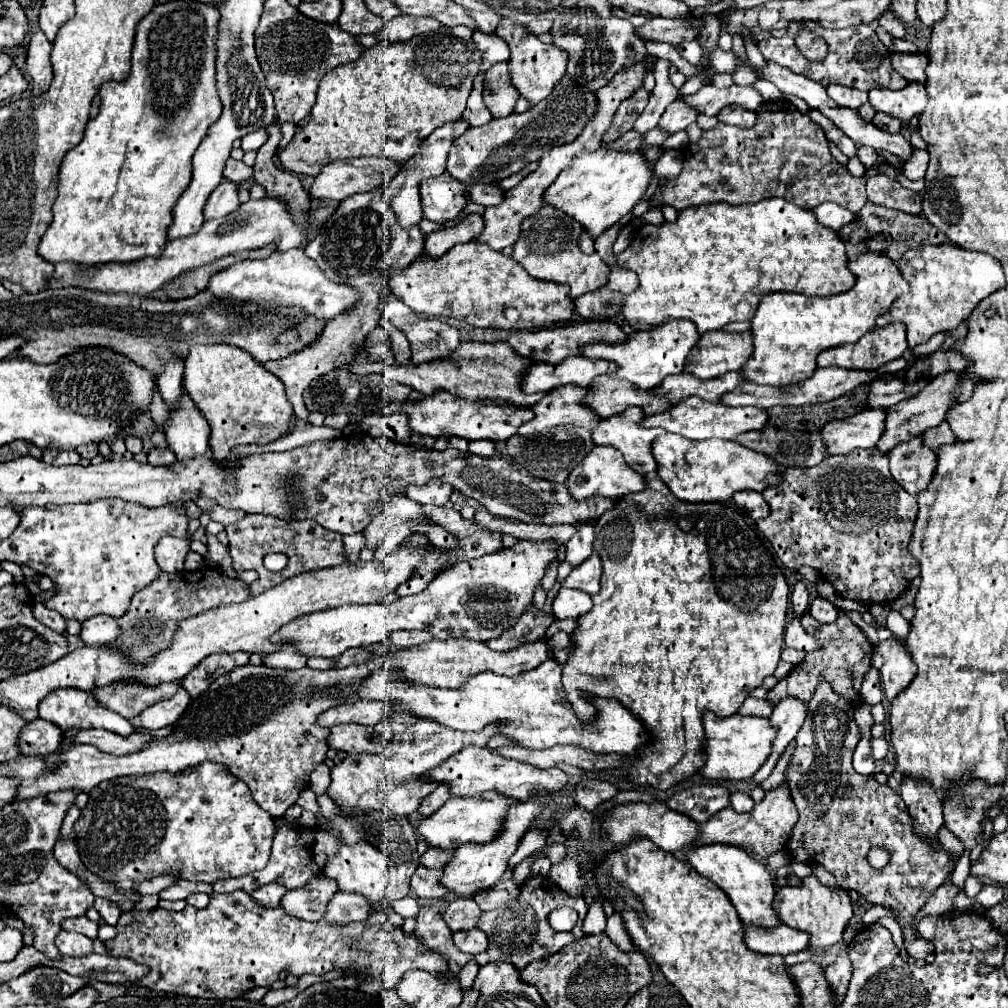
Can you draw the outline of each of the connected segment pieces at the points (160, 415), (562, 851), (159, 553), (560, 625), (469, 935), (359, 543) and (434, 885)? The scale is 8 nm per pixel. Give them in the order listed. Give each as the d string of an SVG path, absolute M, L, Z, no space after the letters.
M154 386L154 400L150 404L150 412L152 412L152 418L156 424L162 424L166 420L166 402L162 402L160 398L160 392L158 392L158 386Z
M551 844L544 849L546 857L552 864L556 864L558 860L562 860L566 856L566 846L564 844Z
M160 538L154 546L154 556L162 572L178 574L184 568L184 556L188 550L190 544L184 538Z
M568 618L568 620L554 620L554 624L546 630L546 634L548 636L552 636L556 632L568 632L568 634L572 634L574 624L576 624L576 620L572 620L572 618Z
M472 928L472 930L460 930L460 932L454 932L454 944L466 952L466 954L480 954L488 948L488 938L482 930L478 928Z
M354 534L354 536L344 536L344 548L346 548L346 558L348 562L356 562L360 556L360 550L364 548L366 538L364 534Z
M420 866L416 870L416 874L412 876L410 888L412 892L422 898L422 900L432 900L432 898L440 898L444 896L448 890L442 886L440 882L442 878L442 870L430 870L426 866Z

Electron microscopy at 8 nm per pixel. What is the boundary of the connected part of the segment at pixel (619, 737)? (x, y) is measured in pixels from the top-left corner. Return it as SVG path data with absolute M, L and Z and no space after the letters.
M546 660L538 668L516 678L480 672L476 676L468 676L460 688L436 688L410 682L402 678L398 670L384 666L364 678L362 686L356 690L356 696L350 700L380 700L390 704L390 710L408 710L418 718L436 720L438 724L444 724L452 730L482 730L486 724L498 724L502 736L524 748L552 748L556 744L572 744L596 754L616 752L632 756L642 744L646 744L646 728L642 728L638 718L630 716L630 712L626 712L626 708L622 708L622 704L616 700L598 700L598 712L602 712L602 716L598 716L598 724L594 728L578 724L578 718L564 696L560 676L562 666L556 660Z

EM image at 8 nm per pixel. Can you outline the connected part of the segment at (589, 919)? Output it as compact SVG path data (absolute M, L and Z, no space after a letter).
M598 894L598 898L594 900L594 904L590 906L586 918L584 918L584 934L600 934L604 932L606 926L606 914L602 910L602 896Z

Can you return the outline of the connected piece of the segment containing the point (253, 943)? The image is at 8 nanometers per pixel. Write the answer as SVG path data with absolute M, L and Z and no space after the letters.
M236 890L232 894L212 894L210 904L202 910L194 906L186 906L182 912L168 912L164 908L152 910L132 910L124 912L116 924L118 934L104 942L110 956L130 958L138 964L150 968L150 972L134 982L136 986L146 986L158 992L174 992L182 996L196 998L216 998L216 1000L236 1000L246 992L258 986L270 986L278 980L282 970L288 970L294 976L302 974L326 974L330 970L342 970L344 974L354 976L382 976L386 988L394 988L404 972L408 970L426 970L426 972L446 972L448 964L438 956L438 952L430 952L422 948L416 940L416 934L404 936L402 928L394 928L390 922L374 920L374 912L364 922L354 924L328 924L306 922L294 916L286 916L286 912L278 908L262 908L252 900L244 890Z

